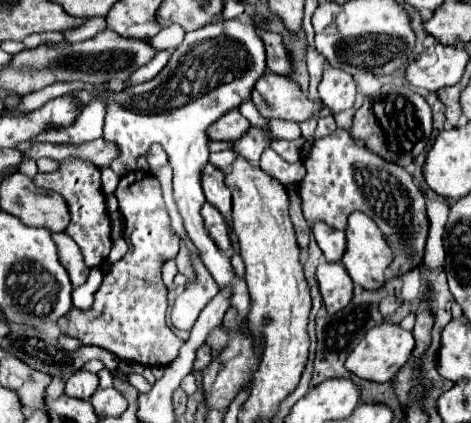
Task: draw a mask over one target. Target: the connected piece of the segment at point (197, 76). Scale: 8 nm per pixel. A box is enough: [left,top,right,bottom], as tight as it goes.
[104,18,266,318]

